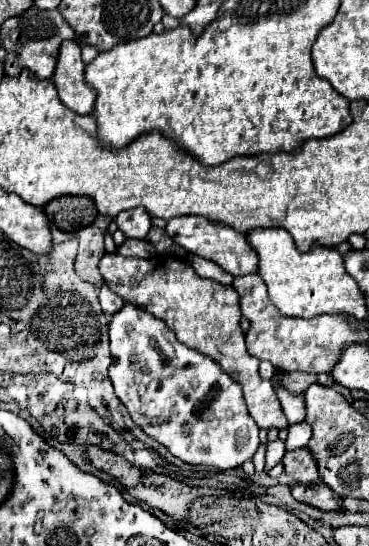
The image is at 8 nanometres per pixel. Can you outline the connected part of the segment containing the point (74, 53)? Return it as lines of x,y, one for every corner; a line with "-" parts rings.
62,42
58,66
52,82
56,84
58,96
64,106
78,114
92,114
92,106
96,102
96,90
84,82
86,64
80,58
80,46
76,42

